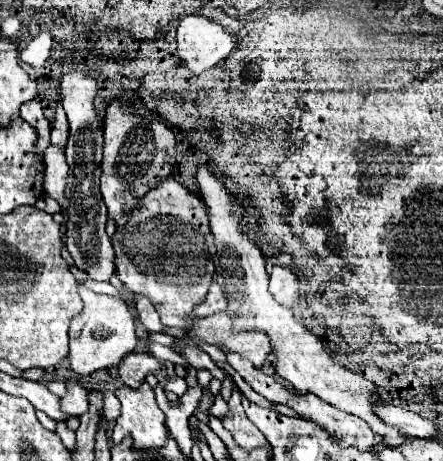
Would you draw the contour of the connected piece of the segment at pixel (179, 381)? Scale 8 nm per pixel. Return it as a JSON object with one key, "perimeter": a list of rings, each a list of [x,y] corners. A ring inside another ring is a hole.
{"perimeter":[[[175,375],[172,378],[167,378],[165,390],[175,393],[178,397],[184,395],[188,390],[188,385],[184,378]]]}

